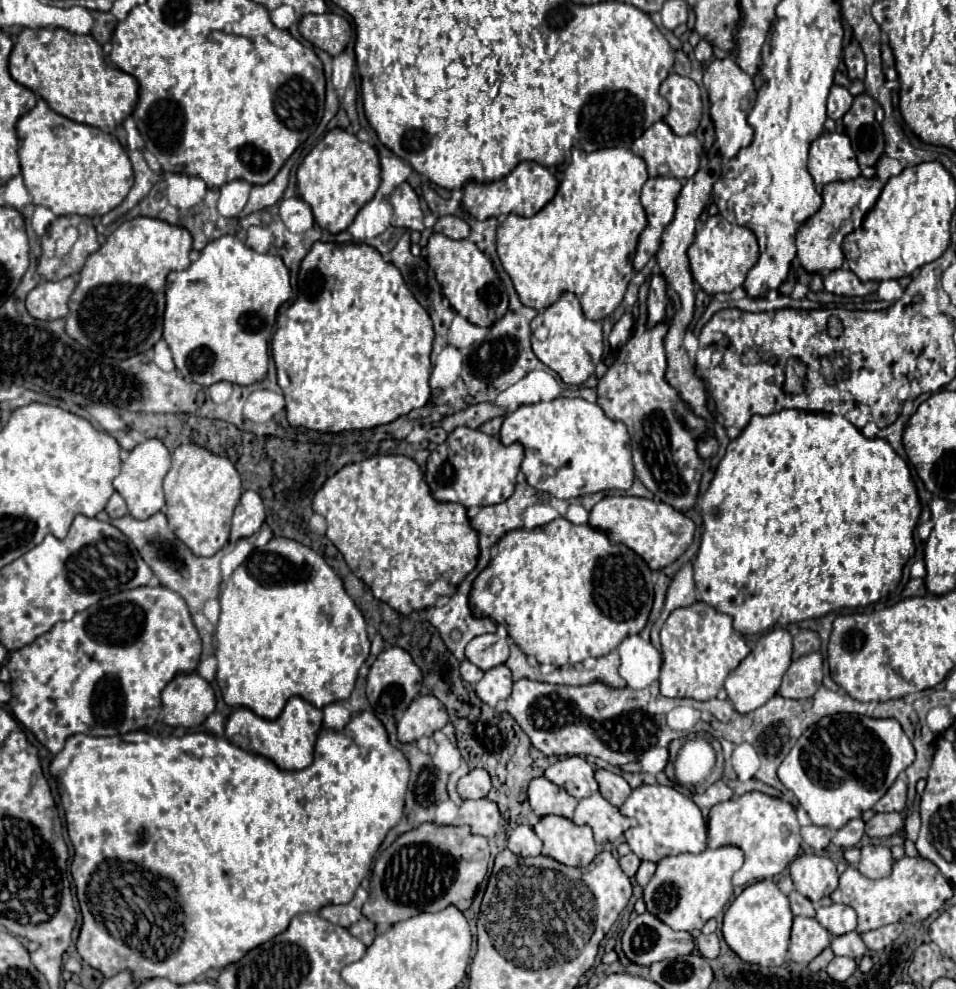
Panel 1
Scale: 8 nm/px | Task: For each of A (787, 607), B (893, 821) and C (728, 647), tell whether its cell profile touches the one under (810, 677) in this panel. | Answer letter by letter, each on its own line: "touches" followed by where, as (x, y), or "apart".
A: apart
B: apart
C: apart

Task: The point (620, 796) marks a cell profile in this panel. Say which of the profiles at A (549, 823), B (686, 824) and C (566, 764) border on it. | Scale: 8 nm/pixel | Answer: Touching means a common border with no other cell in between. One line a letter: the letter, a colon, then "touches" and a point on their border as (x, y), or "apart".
A: apart
B: touches (626, 798)
C: touches (596, 780)

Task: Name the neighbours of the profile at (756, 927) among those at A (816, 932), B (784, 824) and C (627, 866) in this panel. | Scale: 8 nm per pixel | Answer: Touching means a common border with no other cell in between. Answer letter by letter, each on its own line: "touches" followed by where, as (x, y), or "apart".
A: touches (790, 938)
B: touches (760, 880)
C: apart

